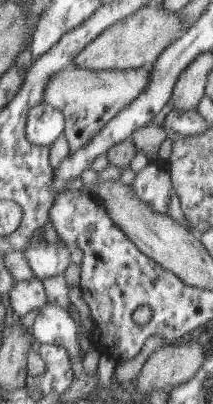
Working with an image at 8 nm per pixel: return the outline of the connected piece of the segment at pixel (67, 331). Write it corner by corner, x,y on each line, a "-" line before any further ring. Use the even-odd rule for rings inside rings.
52,303
40,309
33,324
33,335
42,343
54,343
72,350
72,358
78,366
78,374
82,371
78,328
68,311

